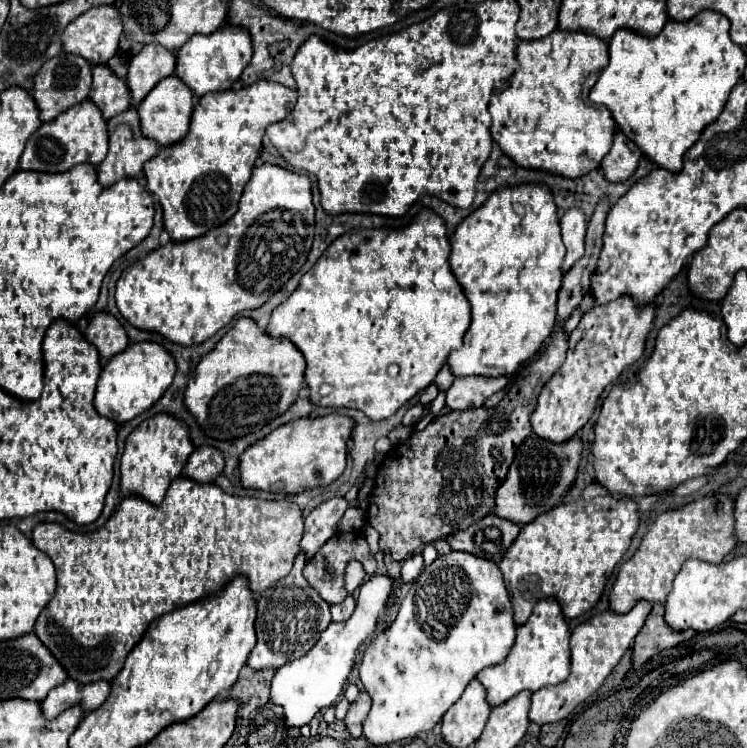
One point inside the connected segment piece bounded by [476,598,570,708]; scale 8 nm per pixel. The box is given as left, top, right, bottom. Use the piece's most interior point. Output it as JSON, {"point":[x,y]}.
{"point":[540,656]}

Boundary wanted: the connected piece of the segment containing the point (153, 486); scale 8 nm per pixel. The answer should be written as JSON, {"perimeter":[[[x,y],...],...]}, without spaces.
{"perimeter":[[[156,414],[144,420],[128,438],[126,450],[120,460],[120,496],[140,496],[142,500],[158,506],[164,500],[164,494],[170,482],[182,476],[188,456],[194,452],[194,446],[188,438],[188,428],[174,420],[174,416]]]}

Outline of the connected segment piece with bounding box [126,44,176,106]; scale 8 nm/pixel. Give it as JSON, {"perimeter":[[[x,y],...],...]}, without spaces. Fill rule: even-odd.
{"perimeter":[[[148,44],[142,48],[132,60],[126,74],[126,86],[130,90],[130,104],[138,106],[140,100],[166,76],[174,74],[174,60],[172,52],[166,48],[158,48]]]}

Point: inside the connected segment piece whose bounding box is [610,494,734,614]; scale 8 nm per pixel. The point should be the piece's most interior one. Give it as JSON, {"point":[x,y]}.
{"point":[704,530]}

